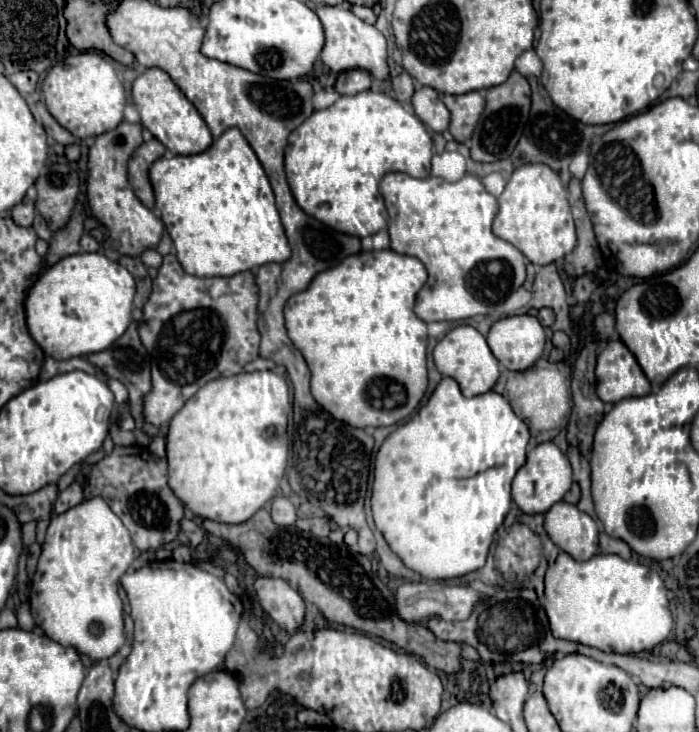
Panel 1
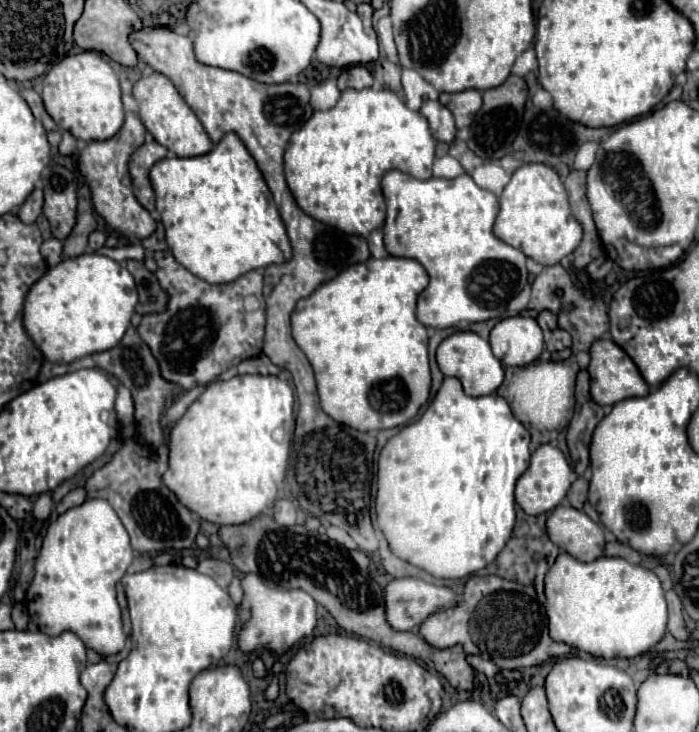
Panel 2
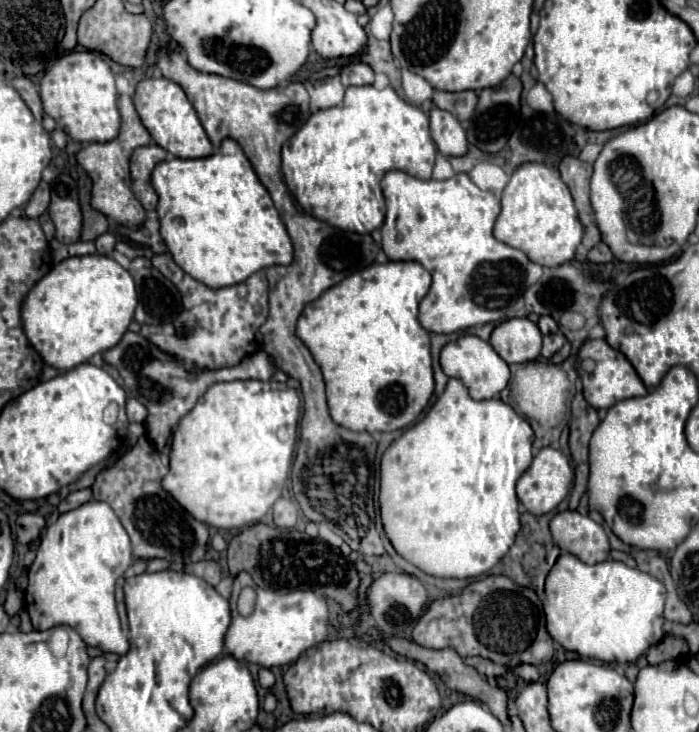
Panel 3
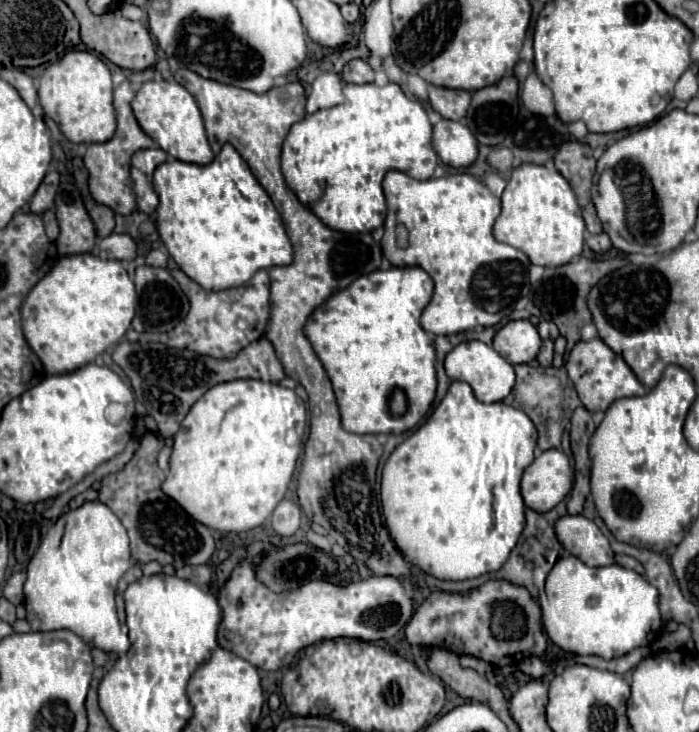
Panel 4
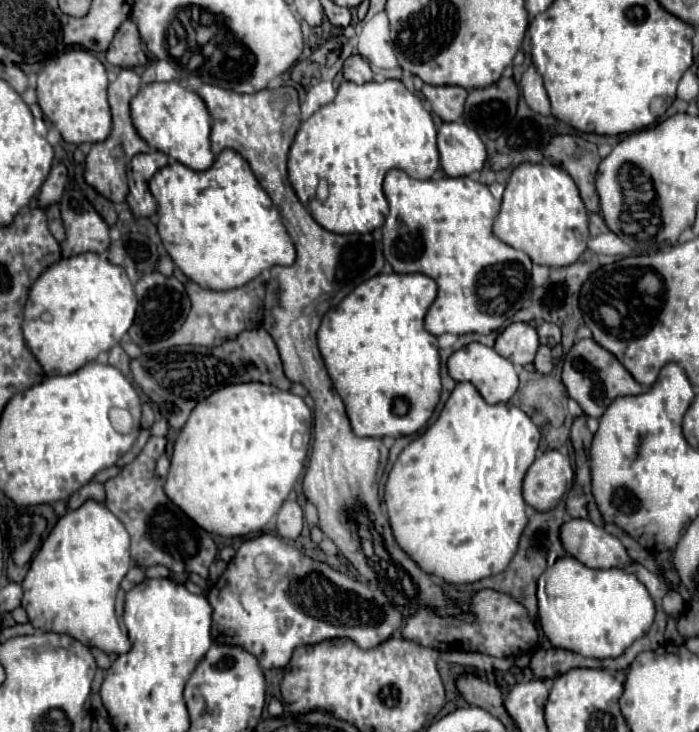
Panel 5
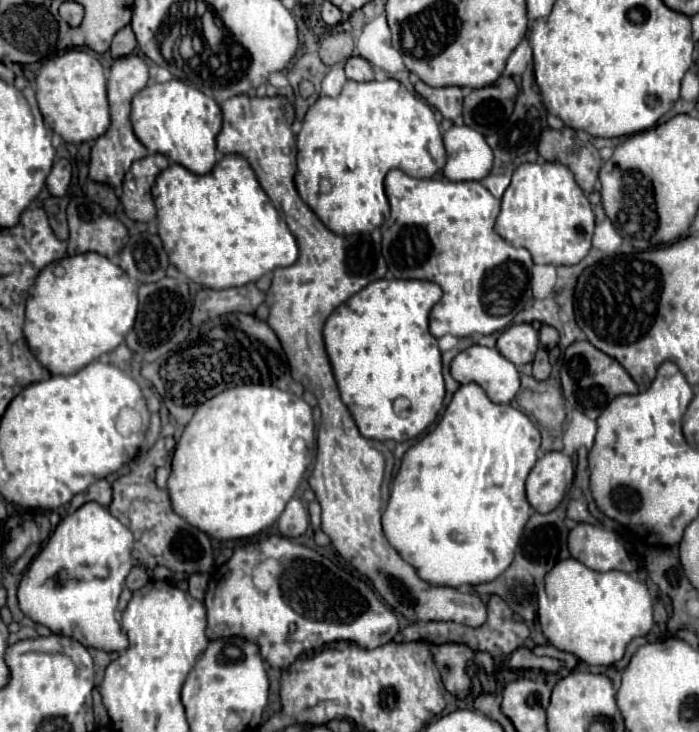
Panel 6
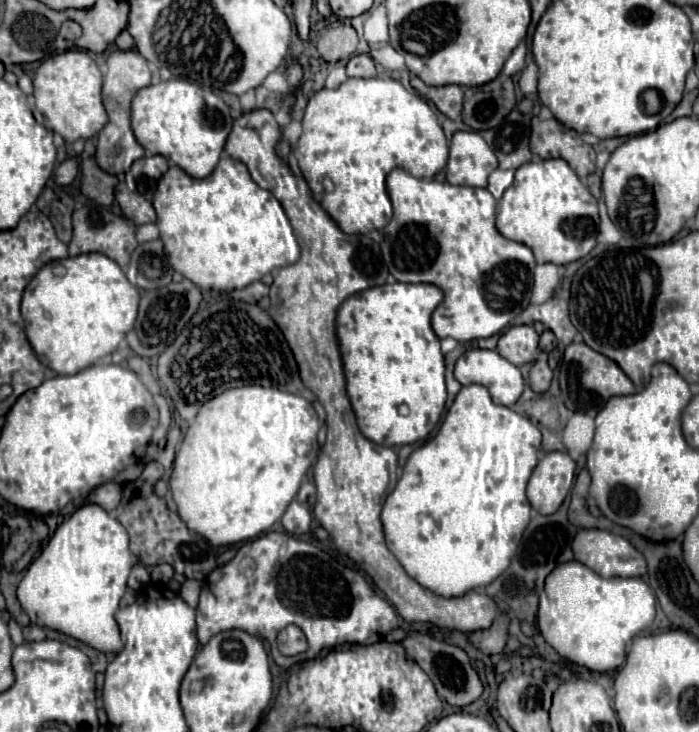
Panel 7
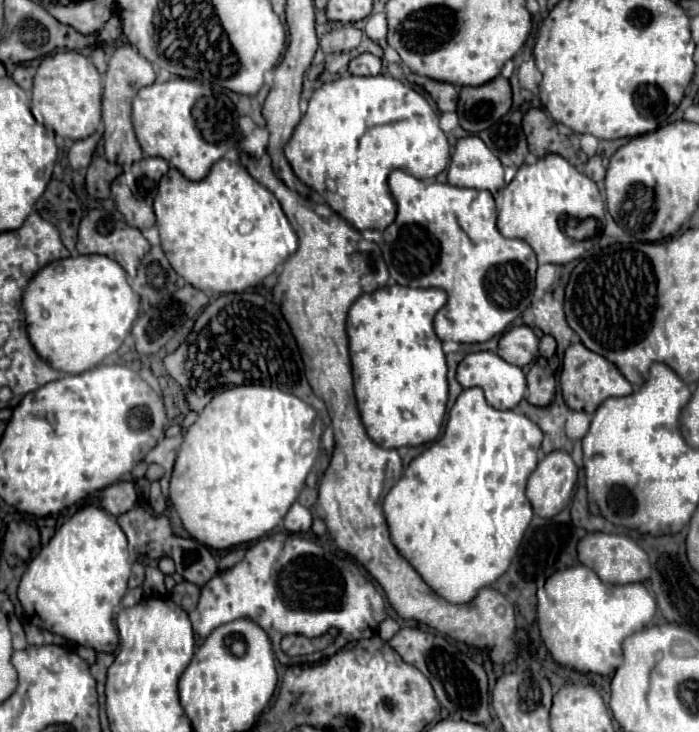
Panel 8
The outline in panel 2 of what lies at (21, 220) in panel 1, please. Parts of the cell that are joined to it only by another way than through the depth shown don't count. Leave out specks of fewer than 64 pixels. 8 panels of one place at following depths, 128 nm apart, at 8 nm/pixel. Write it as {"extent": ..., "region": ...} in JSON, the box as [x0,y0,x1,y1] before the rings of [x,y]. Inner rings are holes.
{"extent":[18,188,44,224],"region":[[[36,188],[36,190],[28,196],[28,200],[22,204],[22,208],[20,208],[20,212],[18,212],[20,220],[24,220],[26,224],[36,222],[36,218],[38,218],[40,212],[42,212],[42,204],[44,204],[44,190],[42,190],[42,188]]]}

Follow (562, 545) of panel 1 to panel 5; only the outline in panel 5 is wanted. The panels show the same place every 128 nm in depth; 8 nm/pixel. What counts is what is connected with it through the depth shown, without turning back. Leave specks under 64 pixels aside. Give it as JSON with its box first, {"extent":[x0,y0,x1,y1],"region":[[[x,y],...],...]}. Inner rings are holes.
{"extent":[560,520,632,568],"region":[[[570,520],[560,528],[564,550],[588,568],[624,568],[632,560],[622,542],[590,520]]]}

